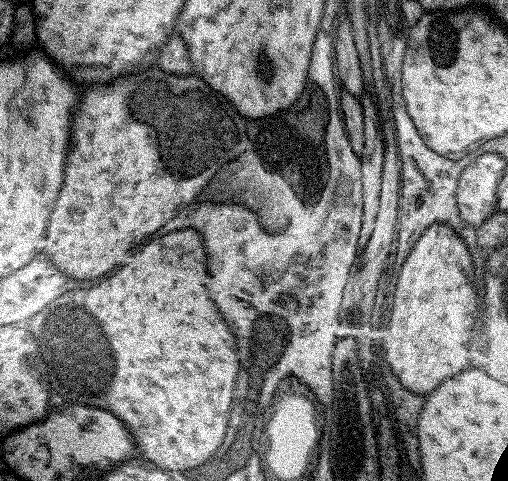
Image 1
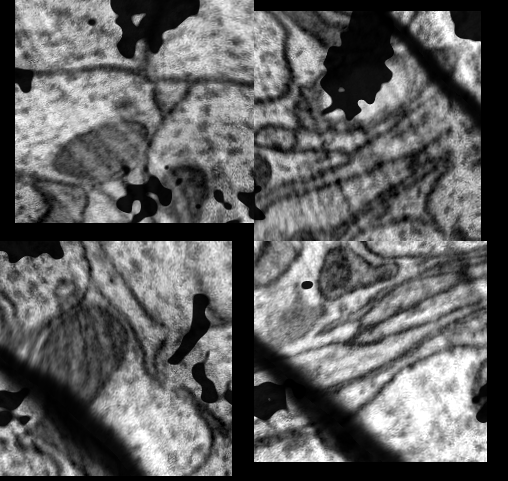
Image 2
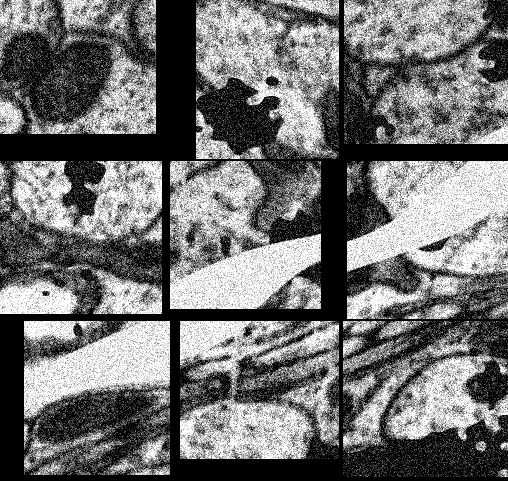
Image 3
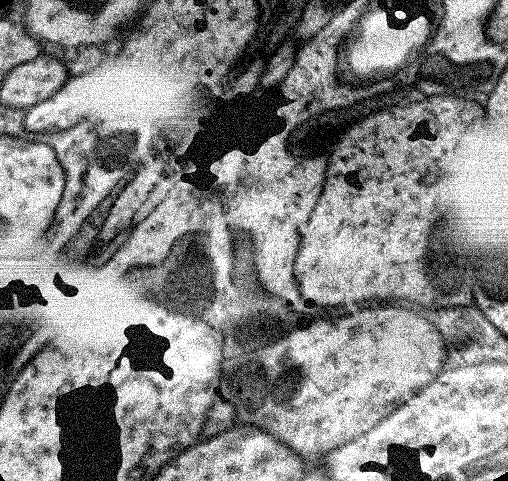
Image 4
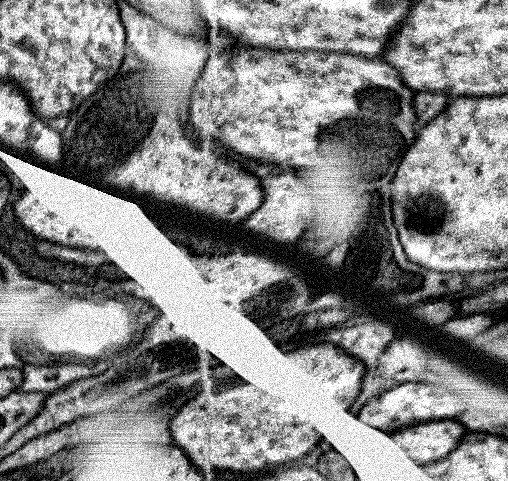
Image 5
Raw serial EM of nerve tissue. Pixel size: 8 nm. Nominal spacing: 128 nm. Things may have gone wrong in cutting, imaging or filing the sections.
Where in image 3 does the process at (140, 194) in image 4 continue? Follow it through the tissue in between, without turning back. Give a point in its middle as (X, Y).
(437, 313)

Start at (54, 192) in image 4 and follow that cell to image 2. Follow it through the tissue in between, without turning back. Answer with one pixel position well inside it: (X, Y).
(464, 429)

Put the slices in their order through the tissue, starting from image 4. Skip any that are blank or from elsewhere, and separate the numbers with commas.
4, 3, 1, 5, 2

